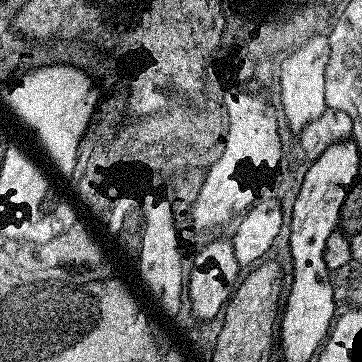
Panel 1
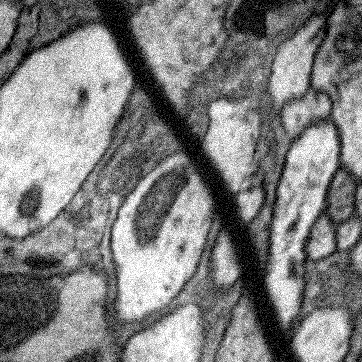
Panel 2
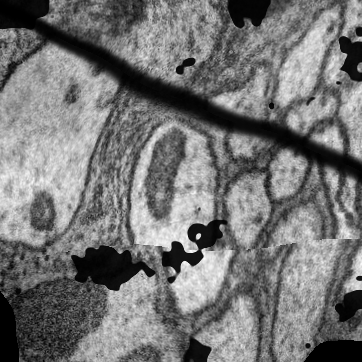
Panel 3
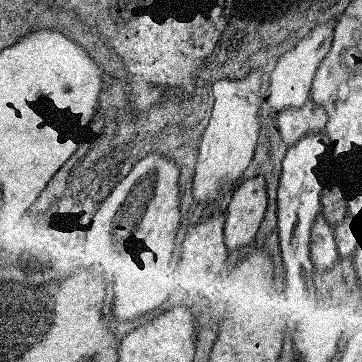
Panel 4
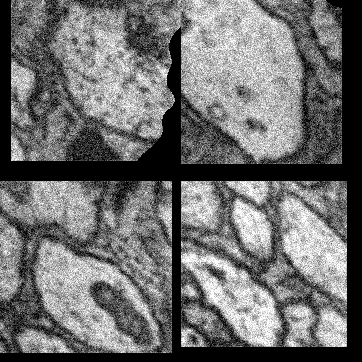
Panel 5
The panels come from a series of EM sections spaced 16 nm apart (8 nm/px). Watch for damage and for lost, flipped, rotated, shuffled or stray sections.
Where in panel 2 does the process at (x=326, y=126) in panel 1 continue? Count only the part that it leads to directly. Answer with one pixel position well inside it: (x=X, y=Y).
(x=297, y=115)

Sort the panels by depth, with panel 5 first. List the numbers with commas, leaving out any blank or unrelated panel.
5, 3, 4, 2, 1

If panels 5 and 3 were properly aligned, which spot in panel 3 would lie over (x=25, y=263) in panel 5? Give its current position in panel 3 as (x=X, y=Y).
(x=216, y=311)

